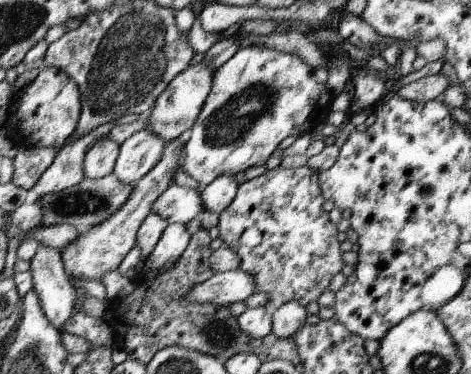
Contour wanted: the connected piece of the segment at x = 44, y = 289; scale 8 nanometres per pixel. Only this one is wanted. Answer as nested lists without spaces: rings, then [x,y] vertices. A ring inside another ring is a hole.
[[[37,247],[29,259],[29,271],[33,279],[31,291],[37,295],[43,315],[63,333],[63,325],[75,313],[77,289],[63,269],[61,253],[51,247]]]

